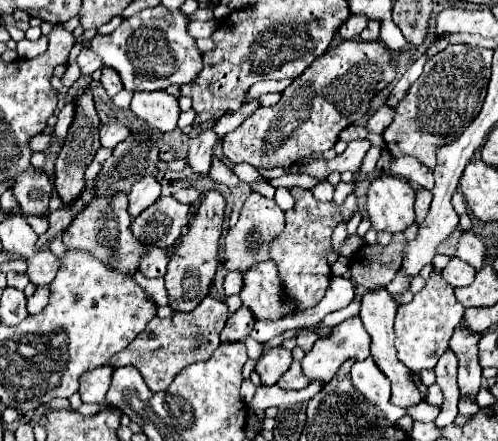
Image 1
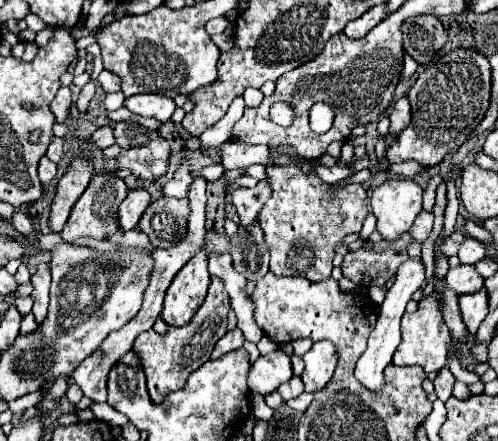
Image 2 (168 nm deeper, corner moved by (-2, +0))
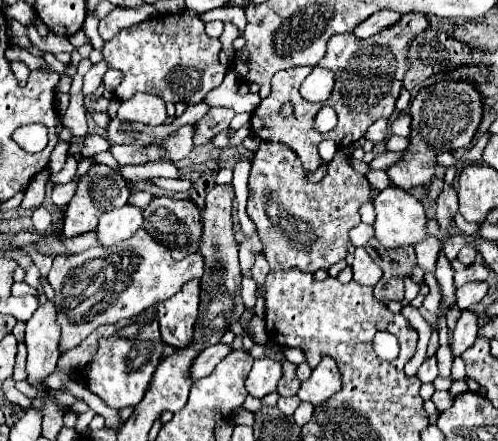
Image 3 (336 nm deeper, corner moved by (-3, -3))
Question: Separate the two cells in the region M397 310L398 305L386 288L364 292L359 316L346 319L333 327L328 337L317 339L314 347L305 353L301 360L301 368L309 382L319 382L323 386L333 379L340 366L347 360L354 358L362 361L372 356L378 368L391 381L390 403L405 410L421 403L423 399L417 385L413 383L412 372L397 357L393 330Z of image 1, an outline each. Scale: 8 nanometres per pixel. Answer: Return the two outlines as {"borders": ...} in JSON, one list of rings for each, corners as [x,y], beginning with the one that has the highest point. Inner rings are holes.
{"borders":[[[[377,288],[370,292],[364,292],[359,316],[364,329],[371,337],[371,356],[378,368],[391,381],[390,403],[406,410],[413,405],[418,405],[423,399],[420,397],[417,385],[413,383],[412,372],[397,357],[393,330],[397,310],[398,305],[390,293],[386,291],[386,288]]],[[[360,316],[346,319],[333,327],[332,333],[326,338],[317,339],[314,347],[305,353],[301,360],[301,368],[309,382],[319,382],[322,386],[333,379],[340,366],[349,359],[362,361],[371,356],[371,337],[364,329]]]]}

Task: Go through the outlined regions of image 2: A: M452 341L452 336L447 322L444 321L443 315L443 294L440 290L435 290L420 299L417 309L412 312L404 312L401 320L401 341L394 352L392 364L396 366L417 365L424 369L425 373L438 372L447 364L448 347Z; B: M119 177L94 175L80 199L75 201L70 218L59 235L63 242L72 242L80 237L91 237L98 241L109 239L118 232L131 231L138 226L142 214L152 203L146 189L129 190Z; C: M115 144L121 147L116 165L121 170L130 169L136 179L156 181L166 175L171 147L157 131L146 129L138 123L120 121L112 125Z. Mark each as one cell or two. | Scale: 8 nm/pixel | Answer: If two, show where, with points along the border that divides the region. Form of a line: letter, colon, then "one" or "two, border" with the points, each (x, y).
A: one
B: two, border (128, 189), (117, 208), (117, 221), (123, 231)
C: one

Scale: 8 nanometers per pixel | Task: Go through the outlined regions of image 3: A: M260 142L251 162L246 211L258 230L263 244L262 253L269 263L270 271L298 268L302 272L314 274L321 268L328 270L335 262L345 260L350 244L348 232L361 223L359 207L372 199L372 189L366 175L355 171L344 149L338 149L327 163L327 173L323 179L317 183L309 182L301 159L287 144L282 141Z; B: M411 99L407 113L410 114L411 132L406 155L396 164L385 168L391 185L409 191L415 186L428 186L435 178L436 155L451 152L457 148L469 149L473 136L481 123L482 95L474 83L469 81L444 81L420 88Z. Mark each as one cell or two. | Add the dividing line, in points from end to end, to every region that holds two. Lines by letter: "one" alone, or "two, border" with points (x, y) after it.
A: one
B: one

